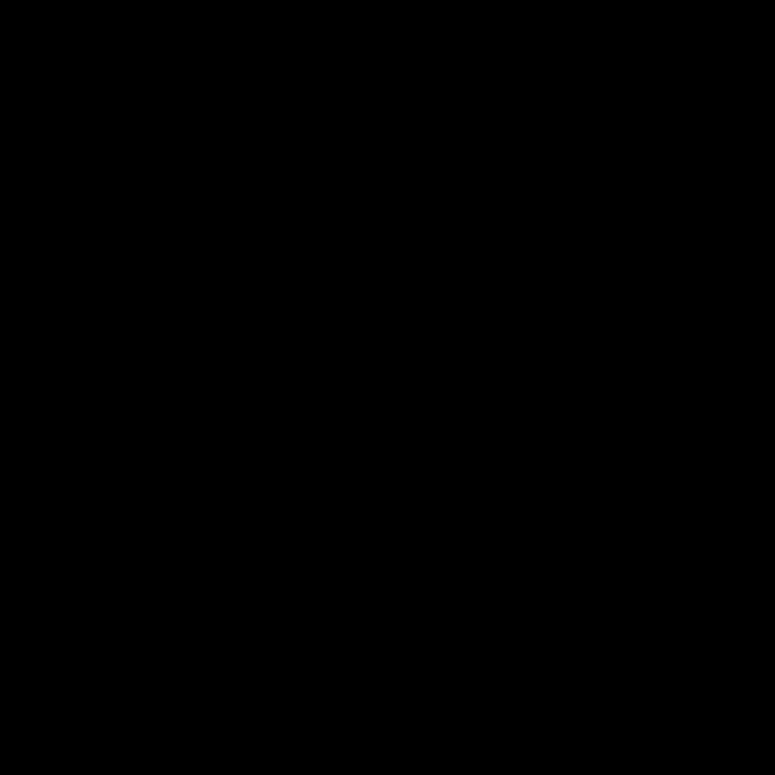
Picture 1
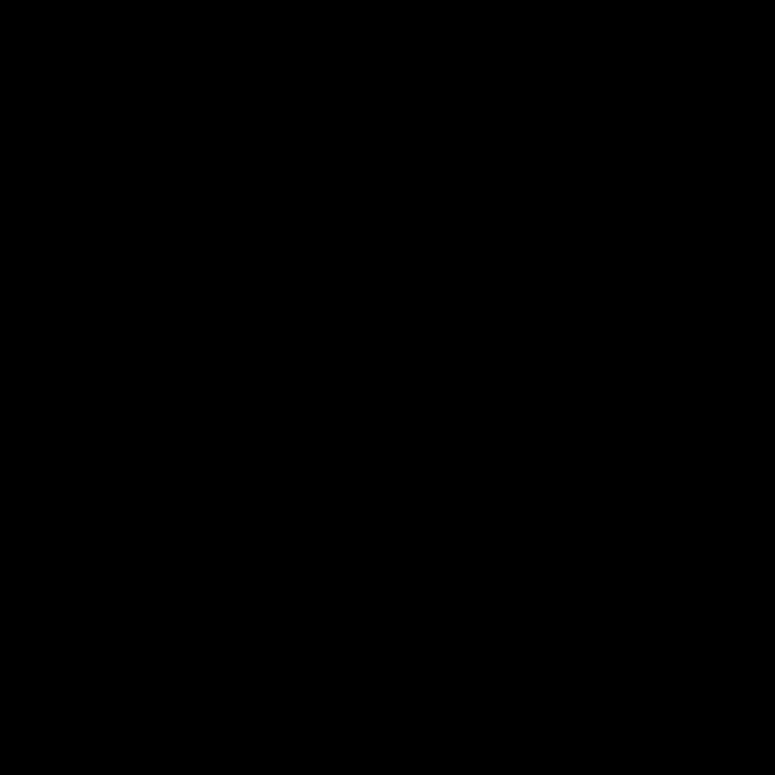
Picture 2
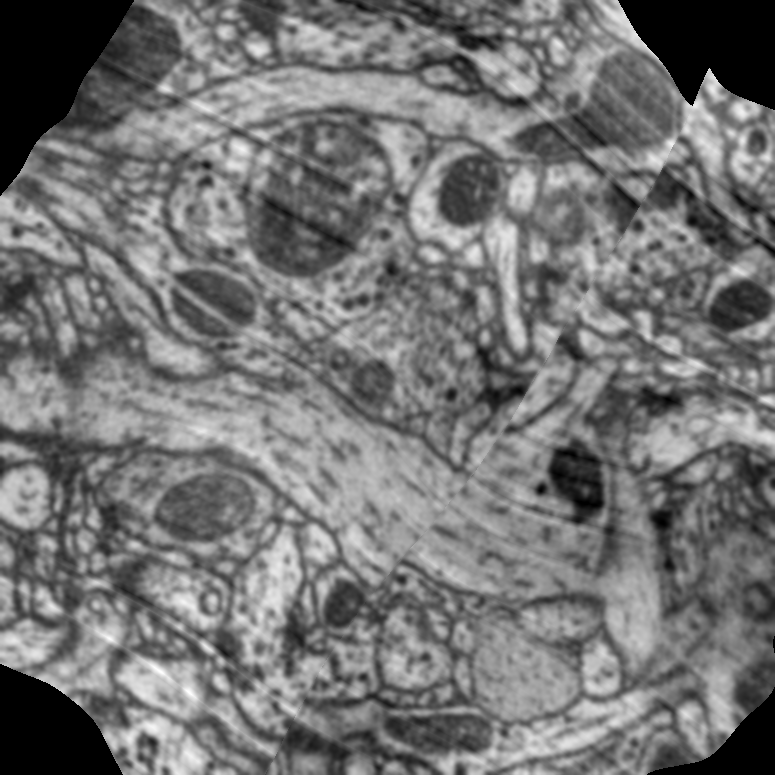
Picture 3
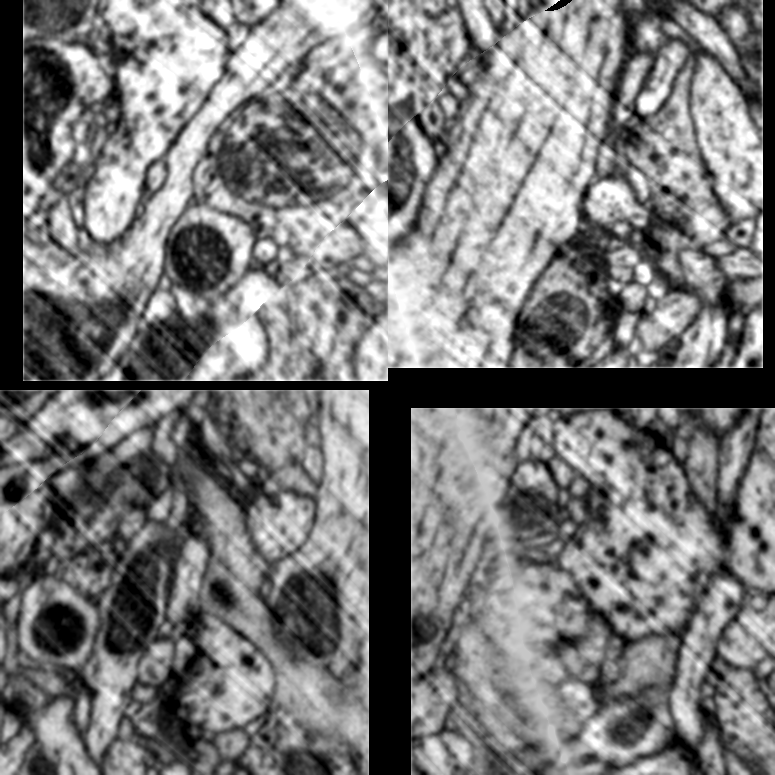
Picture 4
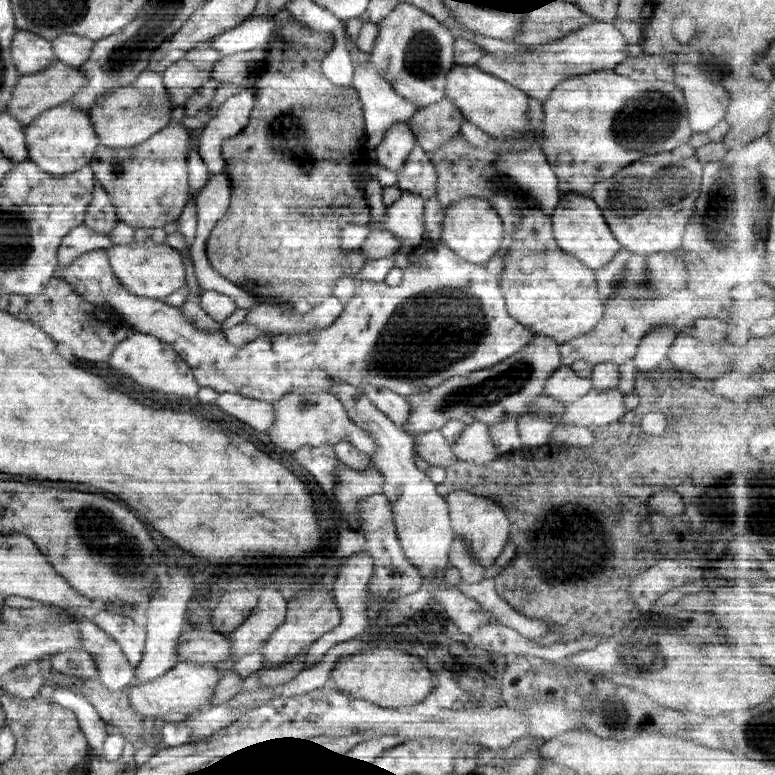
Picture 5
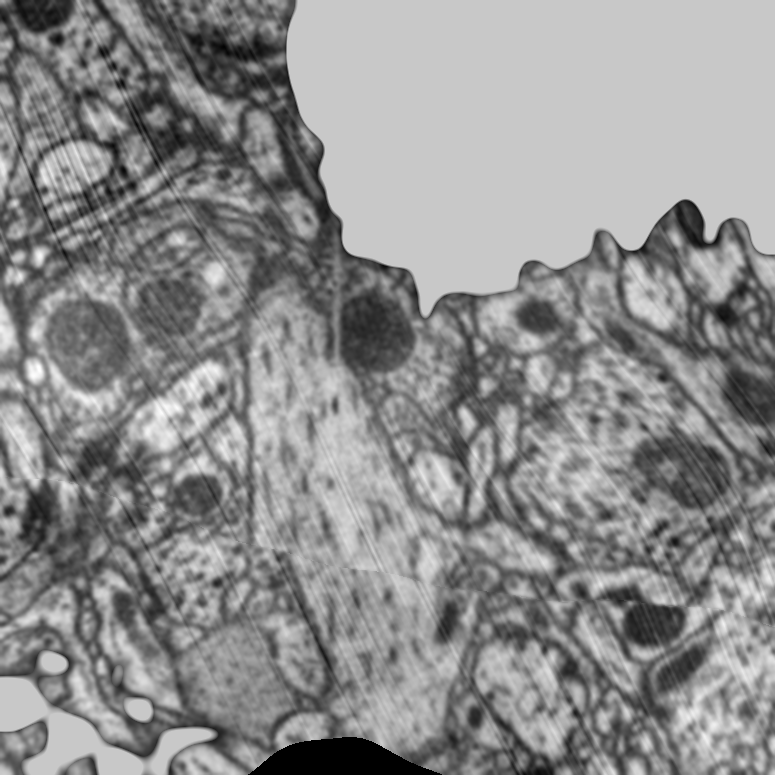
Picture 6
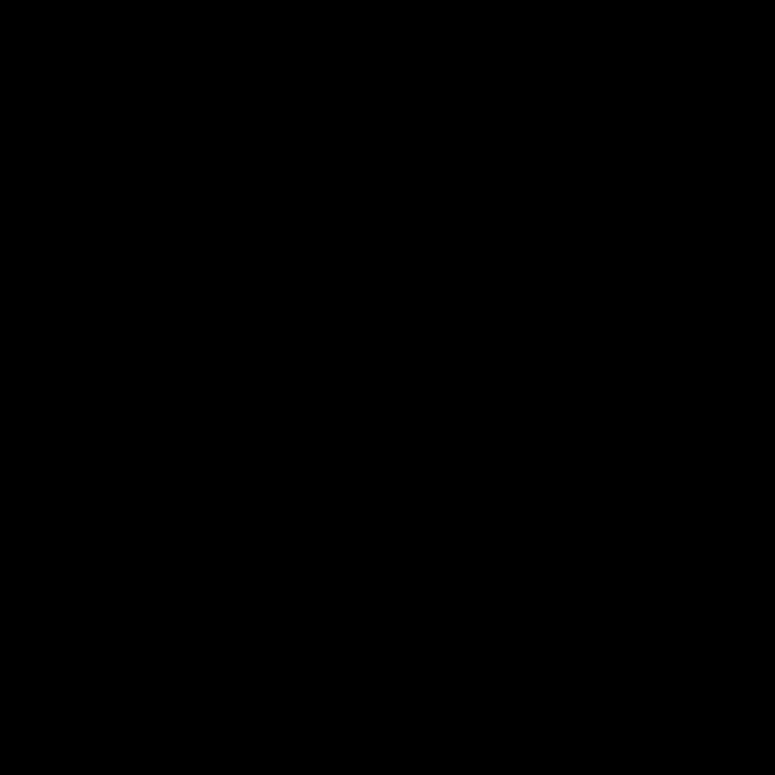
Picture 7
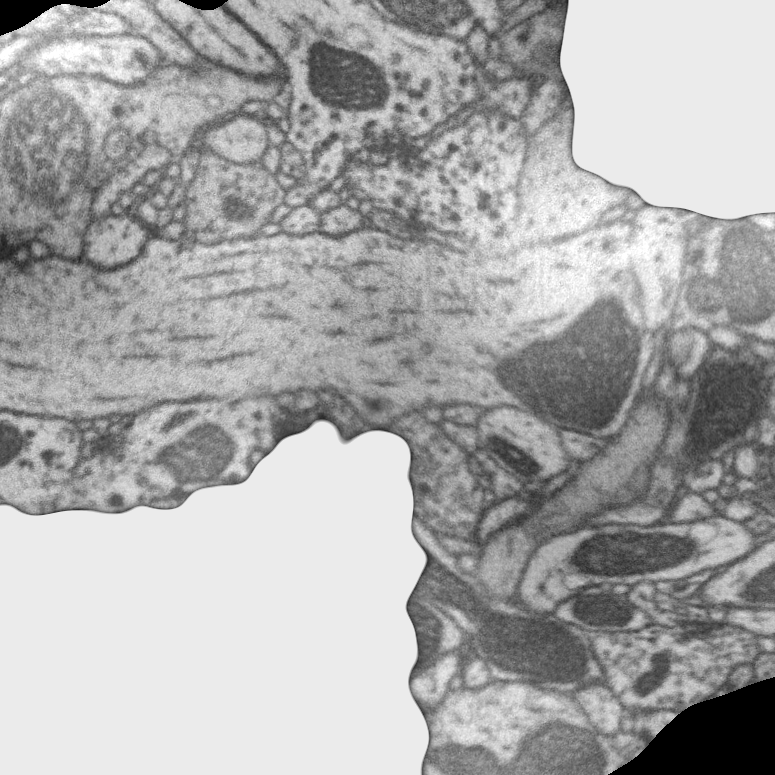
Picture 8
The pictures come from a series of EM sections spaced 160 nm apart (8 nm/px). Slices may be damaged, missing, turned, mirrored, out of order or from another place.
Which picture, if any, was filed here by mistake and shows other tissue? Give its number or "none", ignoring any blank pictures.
5

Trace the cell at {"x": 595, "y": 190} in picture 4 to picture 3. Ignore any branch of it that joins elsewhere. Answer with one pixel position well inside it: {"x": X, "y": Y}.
{"x": 21, "y": 500}

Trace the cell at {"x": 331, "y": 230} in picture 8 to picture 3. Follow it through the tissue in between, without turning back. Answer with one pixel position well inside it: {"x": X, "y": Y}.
{"x": 343, "y": 602}

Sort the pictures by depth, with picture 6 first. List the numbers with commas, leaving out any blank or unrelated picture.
6, 3, 4, 8

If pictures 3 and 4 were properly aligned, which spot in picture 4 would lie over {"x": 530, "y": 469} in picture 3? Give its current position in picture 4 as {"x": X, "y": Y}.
{"x": 318, "y": 572}

